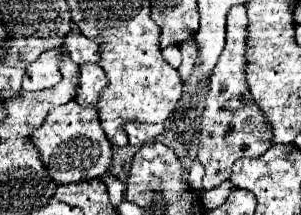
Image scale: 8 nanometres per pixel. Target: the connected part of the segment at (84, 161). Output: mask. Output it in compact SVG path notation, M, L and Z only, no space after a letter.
M76 100L54 108L44 124L32 132L28 138L32 146L38 148L44 166L50 170L50 176L56 184L76 184L92 178L100 178L112 160L112 148L106 140L106 134L100 126L96 108L80 106Z

